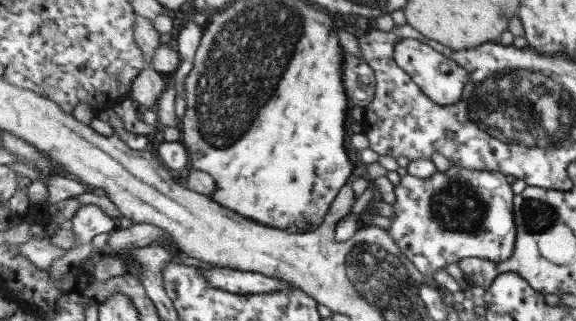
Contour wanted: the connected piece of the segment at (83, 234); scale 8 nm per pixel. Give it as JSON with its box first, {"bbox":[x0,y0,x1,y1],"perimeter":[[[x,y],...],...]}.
{"bbox":[72,204,118,245],"perimeter":[[[96,204],[81,206],[73,216],[72,231],[78,245],[90,243],[98,234],[112,234],[118,227],[118,218],[110,216]]]}

